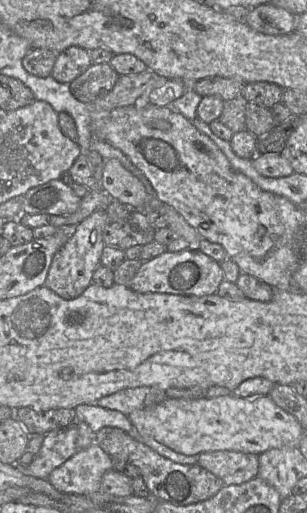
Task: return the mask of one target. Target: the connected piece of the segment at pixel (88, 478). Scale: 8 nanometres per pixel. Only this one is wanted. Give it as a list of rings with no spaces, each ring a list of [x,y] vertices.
[[[97,443],[76,453],[48,476],[58,491],[89,495],[100,491],[101,479],[113,467],[112,458]]]

